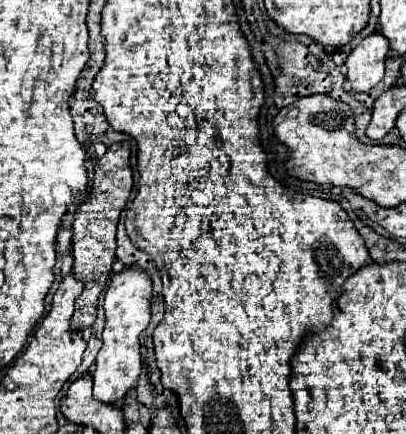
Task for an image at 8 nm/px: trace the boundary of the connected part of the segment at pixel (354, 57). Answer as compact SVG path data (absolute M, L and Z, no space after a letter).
M381 32L363 38L347 56L347 80L355 92L369 92L385 74L389 42Z

